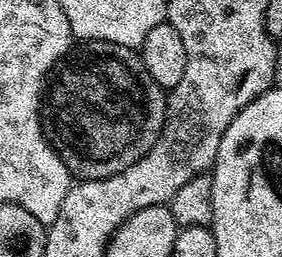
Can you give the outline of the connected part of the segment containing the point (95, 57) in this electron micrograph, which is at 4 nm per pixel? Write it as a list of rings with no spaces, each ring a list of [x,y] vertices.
[[[85,41],[80,45],[74,46],[69,54],[53,68],[47,79],[47,94],[43,99],[44,106],[48,108],[48,110],[49,107],[53,110],[53,131],[51,127],[53,149],[60,155],[70,176],[76,177],[81,181],[87,179],[106,179],[107,177],[122,175],[127,168],[135,165],[135,161],[139,161],[144,157],[144,155],[153,148],[155,141],[159,137],[159,133],[163,129],[163,125],[165,124],[166,102],[167,95],[164,88],[160,87],[155,81],[151,81],[144,61],[141,60],[140,54],[138,54],[134,48],[115,45],[114,43],[98,43],[96,41]]]

